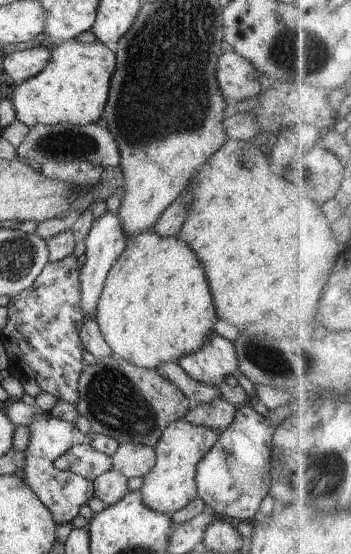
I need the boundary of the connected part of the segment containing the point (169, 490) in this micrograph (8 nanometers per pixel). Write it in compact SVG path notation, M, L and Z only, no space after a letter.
M184 418L170 422L153 446L156 452L156 464L143 476L139 491L144 504L156 512L171 516L197 498L196 466L216 444L220 433L220 430L192 424Z

